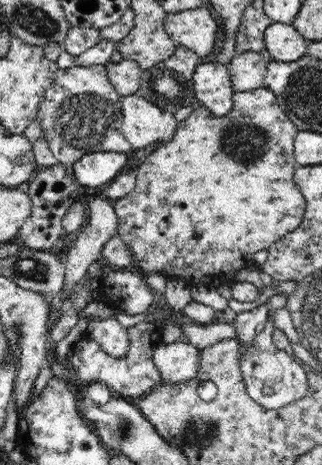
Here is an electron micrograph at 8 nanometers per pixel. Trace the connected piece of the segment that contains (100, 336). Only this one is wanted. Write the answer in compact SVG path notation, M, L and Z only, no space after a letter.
M115 317L108 319L91 319L86 332L90 334L103 350L113 358L123 358L129 350L130 339L127 328L123 327Z

